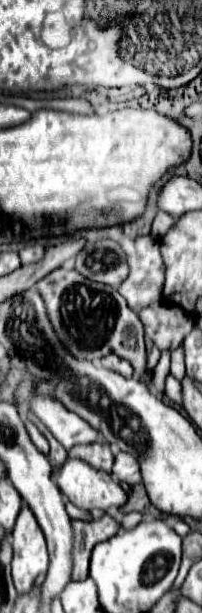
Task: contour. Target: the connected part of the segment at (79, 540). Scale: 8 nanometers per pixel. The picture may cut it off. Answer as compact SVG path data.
M104 513L92 521L72 521L74 543L72 543L72 581L82 581L88 577L90 553L96 543L110 539L120 531L120 525L112 515Z

